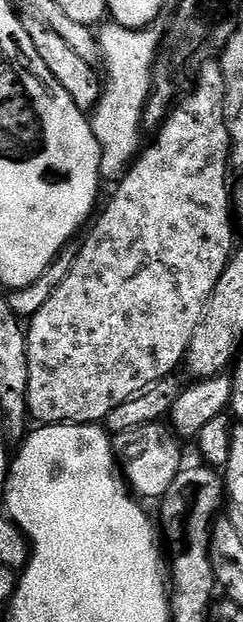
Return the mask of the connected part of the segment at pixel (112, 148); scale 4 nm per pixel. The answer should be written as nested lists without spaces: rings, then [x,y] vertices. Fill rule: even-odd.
[[[110,21],[99,30],[99,58],[105,61],[103,89],[97,107],[91,111],[95,140],[101,145],[102,179],[120,180],[129,173],[130,166],[137,161],[143,150],[143,123],[145,105],[153,93],[153,65],[157,63],[162,49],[166,27],[161,24],[143,30],[132,30]]]

